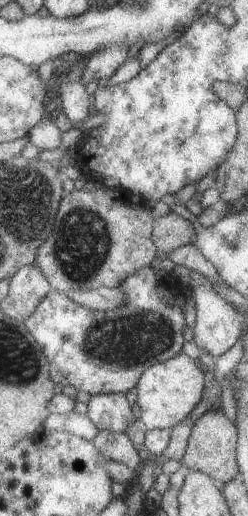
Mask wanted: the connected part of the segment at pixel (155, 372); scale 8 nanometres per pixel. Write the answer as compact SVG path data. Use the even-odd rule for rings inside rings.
M176 354L167 359L149 366L139 377L138 383L133 388L136 393L135 410L146 430L172 429L183 421L193 410L193 407L201 400L204 389L204 380L207 380L204 368L197 360L185 355Z

